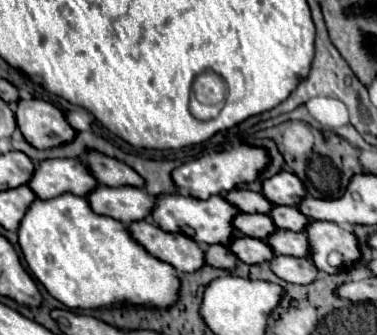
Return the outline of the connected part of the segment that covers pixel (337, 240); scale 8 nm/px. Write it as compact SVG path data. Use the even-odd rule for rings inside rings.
M309 221L309 225L305 227L305 233L307 233L307 239L309 239L309 259L313 261L313 265L319 271L337 273L337 269L333 269L327 263L327 255L331 251L339 251L347 265L355 263L361 255L355 235L347 229L341 229L335 223Z

